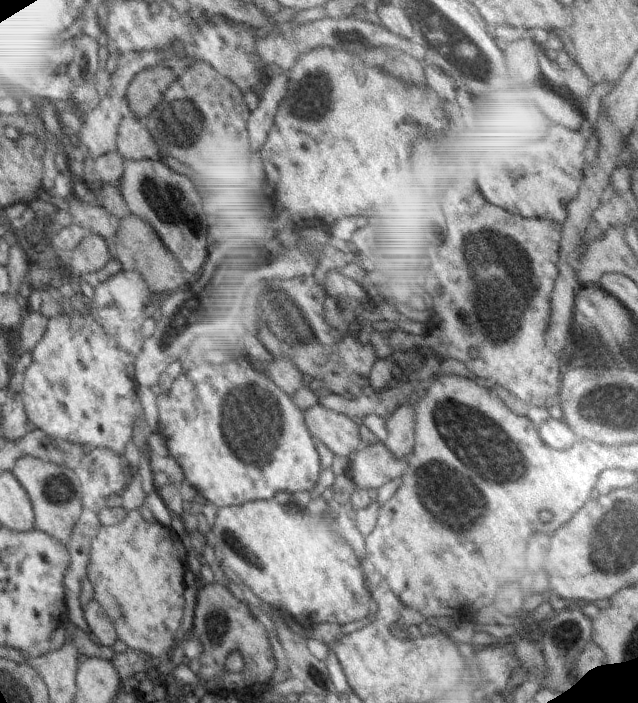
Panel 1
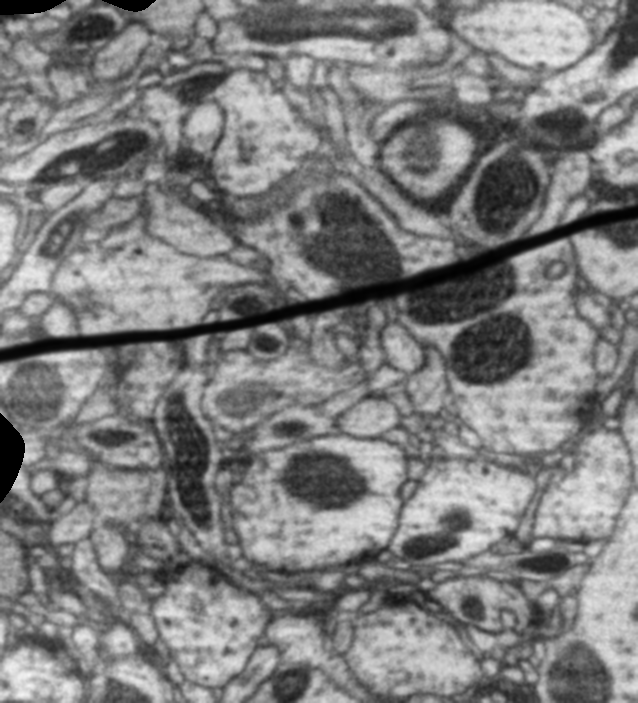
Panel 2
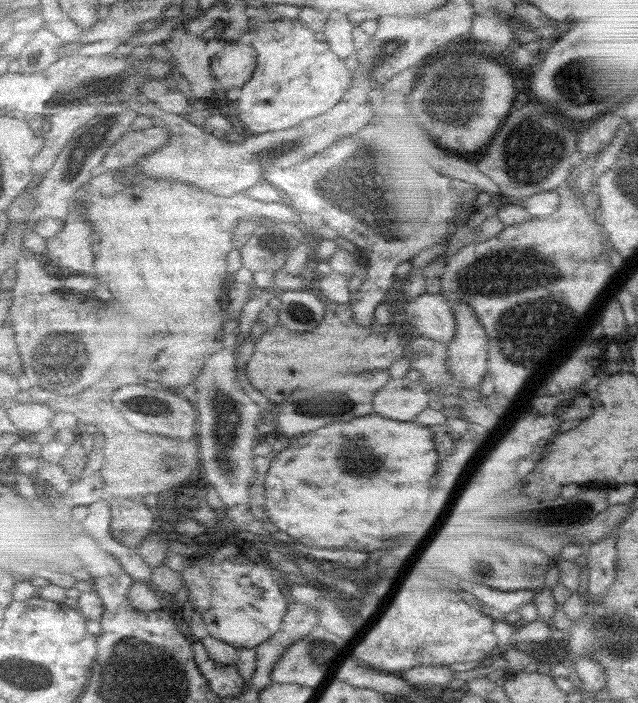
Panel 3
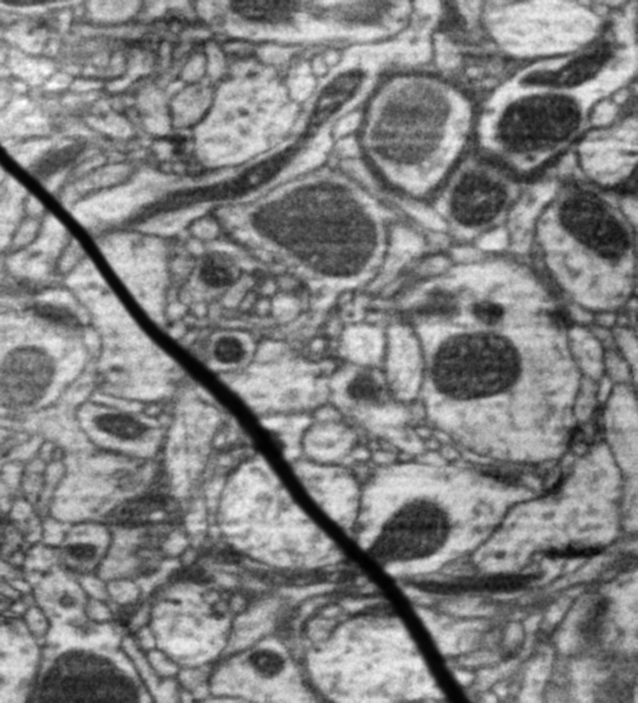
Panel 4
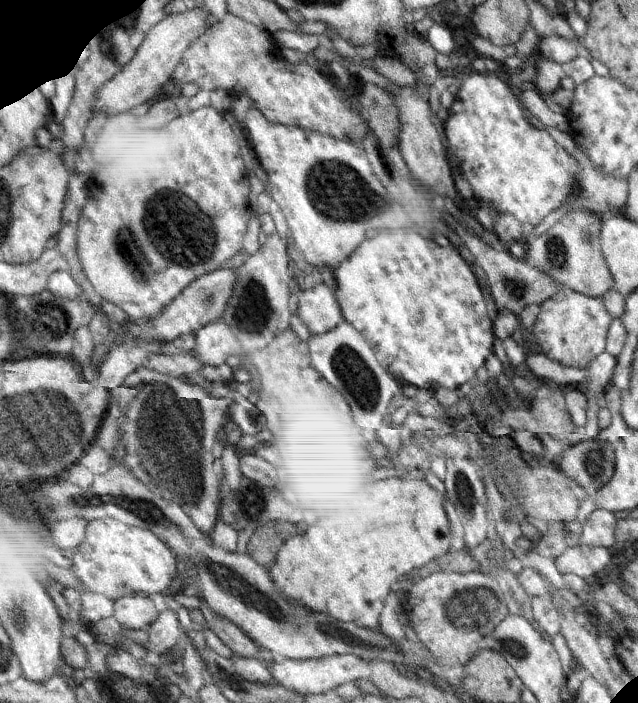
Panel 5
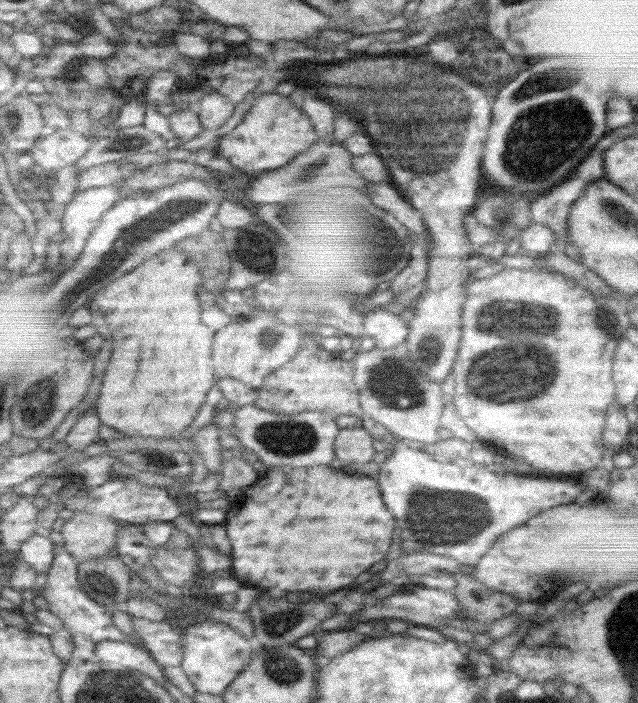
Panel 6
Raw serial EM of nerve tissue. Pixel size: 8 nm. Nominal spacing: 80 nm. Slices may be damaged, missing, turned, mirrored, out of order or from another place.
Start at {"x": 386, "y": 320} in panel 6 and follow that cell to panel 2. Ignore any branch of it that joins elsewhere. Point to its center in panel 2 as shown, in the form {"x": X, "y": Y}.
{"x": 403, "y": 353}

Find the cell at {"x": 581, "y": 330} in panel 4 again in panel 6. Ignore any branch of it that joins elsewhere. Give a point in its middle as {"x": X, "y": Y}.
{"x": 628, "y": 371}

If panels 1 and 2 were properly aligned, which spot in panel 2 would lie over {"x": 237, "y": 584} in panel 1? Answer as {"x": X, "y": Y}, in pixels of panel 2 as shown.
{"x": 454, "y": 570}

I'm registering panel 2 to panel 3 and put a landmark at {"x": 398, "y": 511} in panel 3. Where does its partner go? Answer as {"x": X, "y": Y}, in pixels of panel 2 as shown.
{"x": 370, "y": 528}

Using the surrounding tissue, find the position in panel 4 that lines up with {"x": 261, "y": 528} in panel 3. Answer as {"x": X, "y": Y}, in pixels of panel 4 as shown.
{"x": 217, "y": 542}

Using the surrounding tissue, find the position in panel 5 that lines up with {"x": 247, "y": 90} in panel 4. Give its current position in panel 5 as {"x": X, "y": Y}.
{"x": 94, "y": 576}

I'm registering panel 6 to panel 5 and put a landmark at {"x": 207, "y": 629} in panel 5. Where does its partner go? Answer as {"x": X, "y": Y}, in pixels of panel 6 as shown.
{"x": 164, "y": 157}

